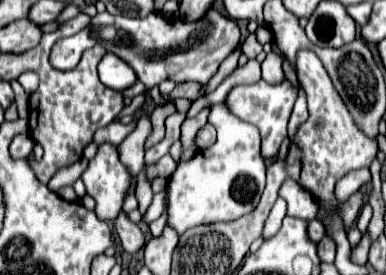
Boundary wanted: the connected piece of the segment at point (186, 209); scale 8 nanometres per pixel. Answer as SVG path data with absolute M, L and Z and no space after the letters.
M227 103L211 105L209 123L217 129L217 141L211 147L197 151L191 159L181 161L169 183L169 209L167 209L169 219L167 219L167 223L173 229L177 229L179 235L183 235L187 229L197 227L197 225L233 221L237 217L243 217L245 213L251 213L257 207L263 187L265 187L265 159L261 159L261 137L257 133L257 127L237 119L229 111Z

